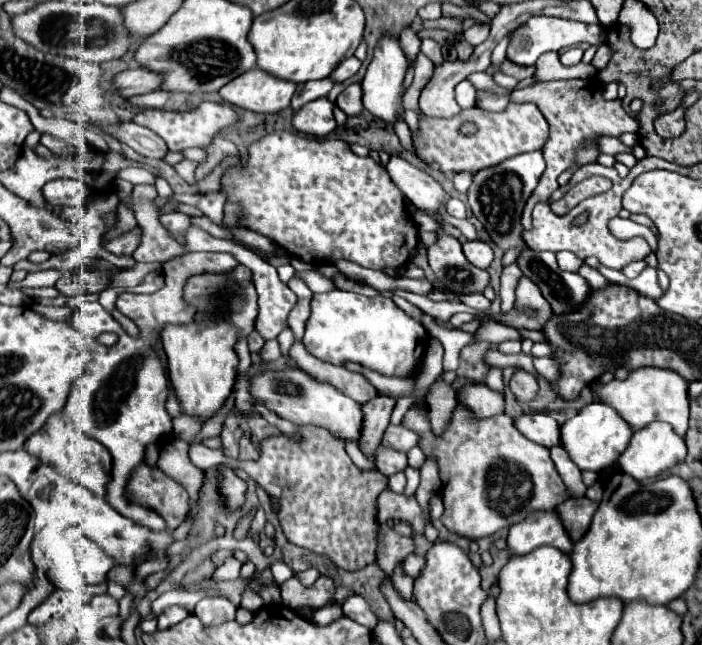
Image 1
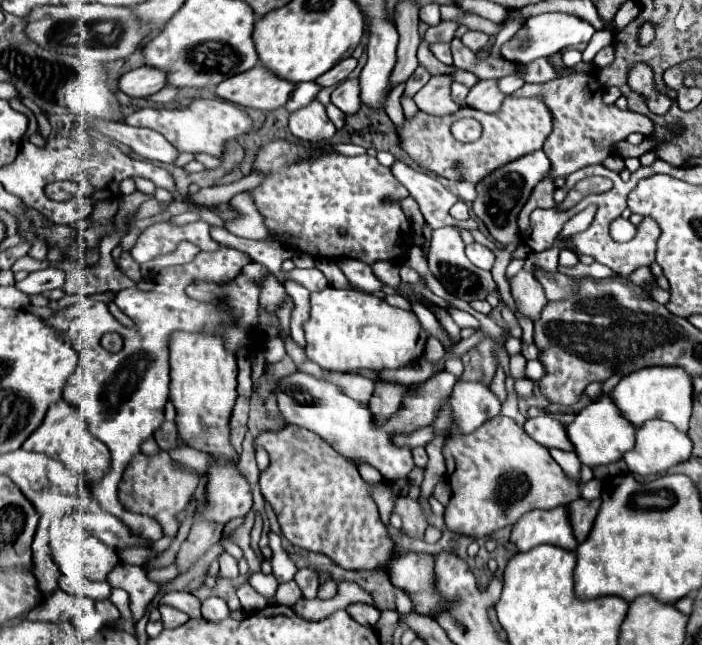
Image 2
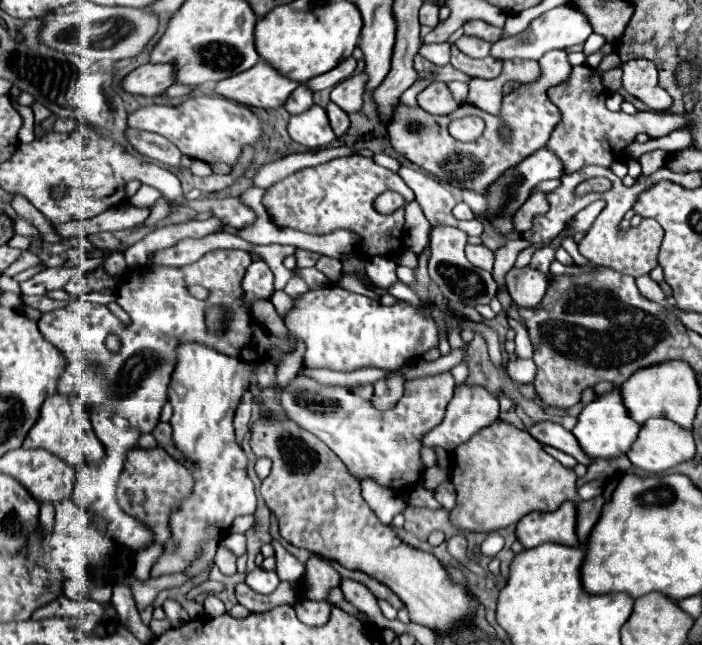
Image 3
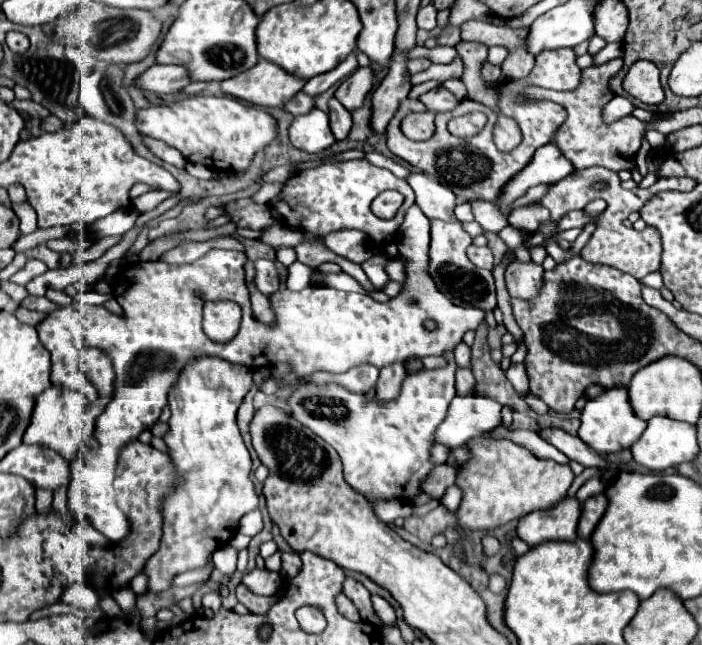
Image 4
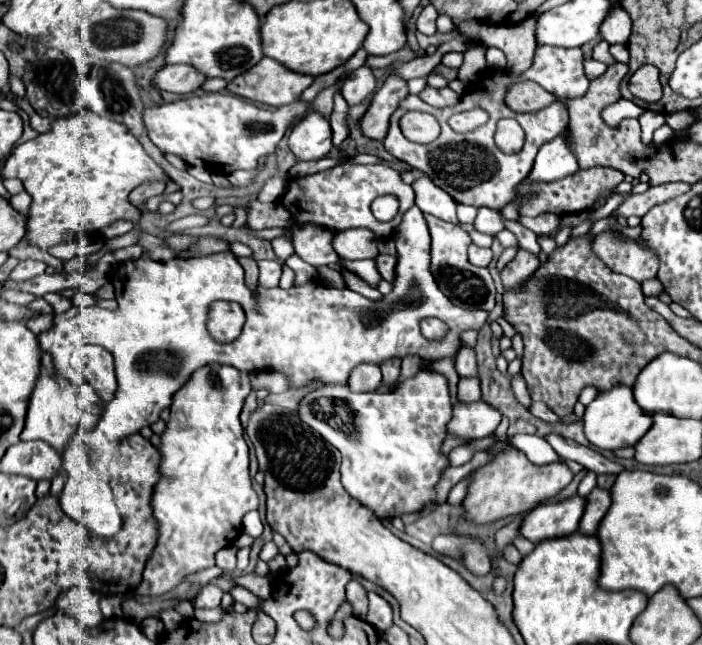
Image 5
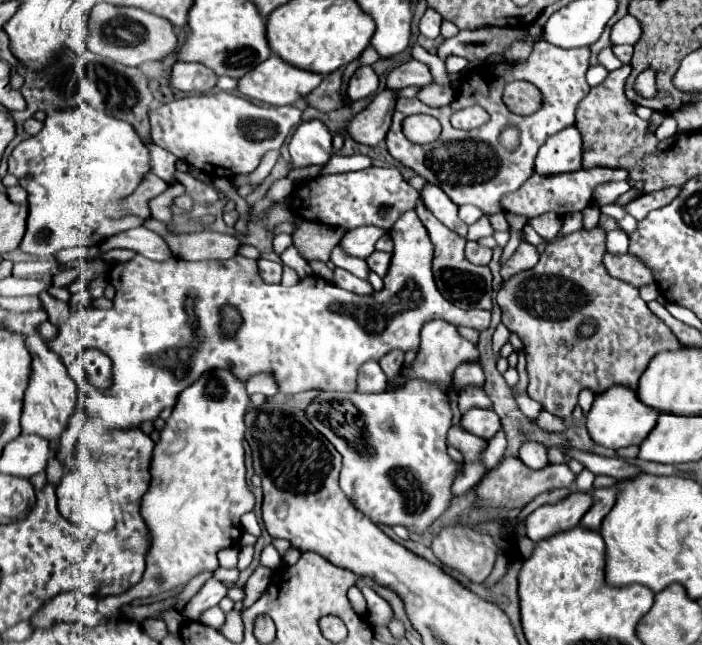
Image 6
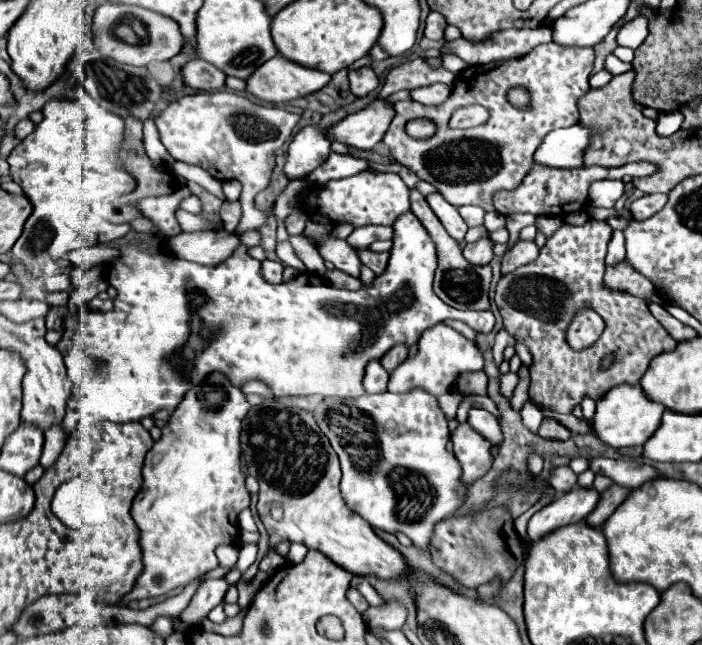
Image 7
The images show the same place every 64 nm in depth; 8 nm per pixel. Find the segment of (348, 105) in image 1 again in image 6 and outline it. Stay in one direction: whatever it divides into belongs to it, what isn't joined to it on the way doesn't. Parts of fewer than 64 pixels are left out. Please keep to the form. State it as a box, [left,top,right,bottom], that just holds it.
[348,66,378,100]

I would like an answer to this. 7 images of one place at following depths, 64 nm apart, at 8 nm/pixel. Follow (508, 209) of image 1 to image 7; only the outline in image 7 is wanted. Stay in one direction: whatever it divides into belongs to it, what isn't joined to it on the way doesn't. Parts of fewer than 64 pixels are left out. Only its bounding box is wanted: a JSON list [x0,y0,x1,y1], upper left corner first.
[536,124,592,168]

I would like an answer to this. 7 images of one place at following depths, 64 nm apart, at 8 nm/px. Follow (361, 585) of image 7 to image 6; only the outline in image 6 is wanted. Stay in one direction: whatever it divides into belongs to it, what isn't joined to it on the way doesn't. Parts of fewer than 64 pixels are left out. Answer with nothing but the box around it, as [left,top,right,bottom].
[356,578,392,626]

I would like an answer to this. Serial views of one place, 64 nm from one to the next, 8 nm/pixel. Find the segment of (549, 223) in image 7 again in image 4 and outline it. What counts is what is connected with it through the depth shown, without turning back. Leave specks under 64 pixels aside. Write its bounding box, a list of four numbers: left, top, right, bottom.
[508,204,550,232]

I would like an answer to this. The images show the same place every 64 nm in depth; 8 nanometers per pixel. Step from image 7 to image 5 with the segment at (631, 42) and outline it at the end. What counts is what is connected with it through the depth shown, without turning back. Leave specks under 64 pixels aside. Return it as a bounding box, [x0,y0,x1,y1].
[600,8,632,44]

